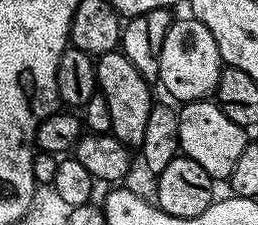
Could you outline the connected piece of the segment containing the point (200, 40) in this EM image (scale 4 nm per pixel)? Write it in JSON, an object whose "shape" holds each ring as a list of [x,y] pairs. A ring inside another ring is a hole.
{"shape":[[[186,16],[186,18],[178,17],[173,21],[167,36],[163,36],[163,52],[159,60],[159,82],[160,85],[165,85],[165,90],[171,97],[178,98],[178,103],[181,104],[208,99],[216,91],[222,69],[221,53],[215,44],[215,36],[207,32],[207,28],[198,18]]]}

